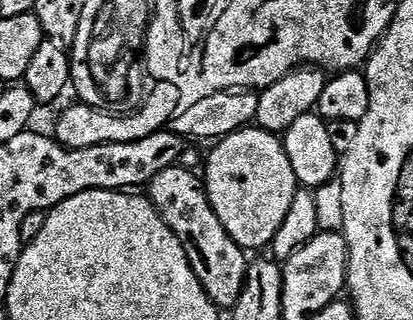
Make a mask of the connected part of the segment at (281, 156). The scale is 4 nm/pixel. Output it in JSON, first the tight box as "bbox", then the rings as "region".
{"bbox":[203,125,299,253],"region":[[[246,125],[214,147],[217,148],[207,155],[203,167],[203,186],[219,221],[223,221],[227,233],[246,252],[257,253],[253,251],[268,248],[299,190],[284,142],[274,132]]]}

